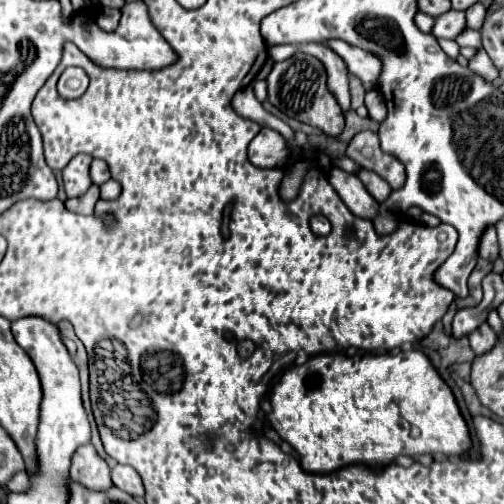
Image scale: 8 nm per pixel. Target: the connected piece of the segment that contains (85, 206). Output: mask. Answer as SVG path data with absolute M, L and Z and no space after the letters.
M93 185L85 195L75 197L75 199L67 199L65 207L75 213L81 213L81 215L93 215L93 207L97 201L99 201L99 185Z

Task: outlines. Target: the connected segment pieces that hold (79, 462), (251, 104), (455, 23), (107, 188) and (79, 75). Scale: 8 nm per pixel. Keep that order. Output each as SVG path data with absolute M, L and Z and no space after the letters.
M81 445L73 453L71 459L71 477L85 487L91 489L107 489L111 487L111 477L109 477L109 465L105 459L95 451L93 445Z
M245 87L245 89L237 91L235 97L233 97L233 101L231 101L231 105L233 105L235 111L239 111L241 117L247 117L247 119L251 119L255 123L261 123L263 127L271 127L271 129L279 131L285 137L287 143L295 145L295 141L293 141L293 129L287 123L283 123L281 119L277 119L275 115L271 115L271 113L265 111L263 105L257 101L257 97L255 97L255 93L253 93L251 87Z
M449 9L447 13L435 17L435 25L431 29L431 35L437 39L455 39L465 29L465 15L463 11Z
M109 179L107 183L101 185L101 199L117 199L121 195L121 183L115 179Z
M69 67L59 77L59 93L65 99L77 99L81 97L89 87L89 77L81 67Z

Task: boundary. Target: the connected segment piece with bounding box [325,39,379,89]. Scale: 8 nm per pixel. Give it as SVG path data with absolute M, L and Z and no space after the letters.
M329 39L325 45L345 61L349 73L357 75L363 81L365 89L373 89L375 75L379 75L379 59L375 59L375 55L339 39Z

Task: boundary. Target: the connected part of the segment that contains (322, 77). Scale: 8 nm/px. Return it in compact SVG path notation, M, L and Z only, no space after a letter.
M299 51L293 57L289 57L287 61L275 63L265 81L267 81L269 101L273 105L277 105L285 115L289 115L301 123L307 123L311 127L317 127L325 135L331 135L331 137L337 137L343 131L343 127L345 127L343 111L327 89L325 67L317 57L305 55Z

